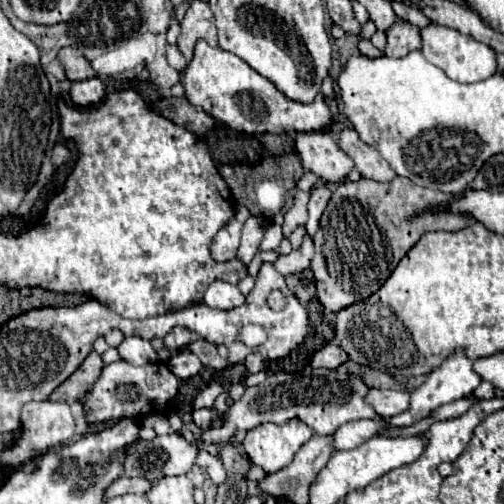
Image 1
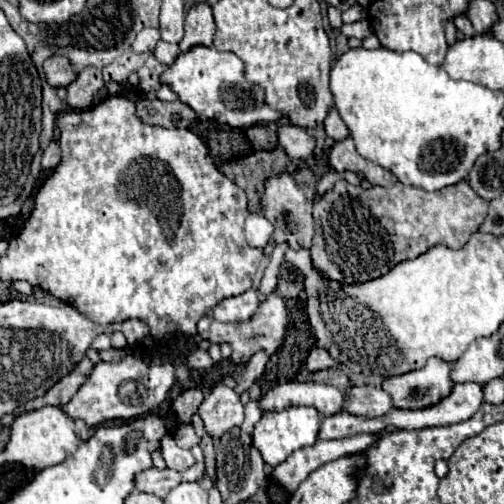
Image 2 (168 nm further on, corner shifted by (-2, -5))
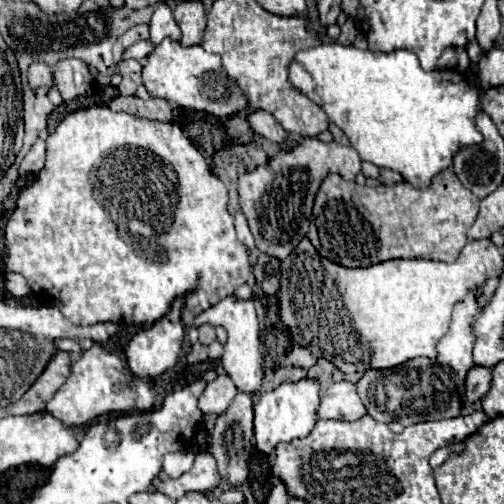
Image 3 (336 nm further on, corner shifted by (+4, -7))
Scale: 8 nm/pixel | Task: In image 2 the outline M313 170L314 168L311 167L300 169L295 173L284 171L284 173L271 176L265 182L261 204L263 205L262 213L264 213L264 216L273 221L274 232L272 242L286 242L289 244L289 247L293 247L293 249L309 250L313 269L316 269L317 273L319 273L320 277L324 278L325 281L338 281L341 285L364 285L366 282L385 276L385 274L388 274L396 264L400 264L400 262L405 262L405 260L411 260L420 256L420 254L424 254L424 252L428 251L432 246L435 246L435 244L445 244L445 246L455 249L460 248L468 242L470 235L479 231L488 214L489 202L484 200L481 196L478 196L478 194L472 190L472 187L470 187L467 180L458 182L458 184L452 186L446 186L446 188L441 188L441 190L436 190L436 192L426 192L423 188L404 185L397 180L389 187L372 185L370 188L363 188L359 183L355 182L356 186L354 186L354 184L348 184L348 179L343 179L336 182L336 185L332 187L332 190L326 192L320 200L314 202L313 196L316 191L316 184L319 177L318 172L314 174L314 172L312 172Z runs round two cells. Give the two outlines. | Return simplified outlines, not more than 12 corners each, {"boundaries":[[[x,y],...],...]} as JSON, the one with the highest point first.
{"boundaries":[[[314,168],[273,175],[262,213],[272,242],[309,250],[315,235]],[[339,180],[314,202],[313,269],[364,285],[435,244],[460,248],[489,202]]]}

